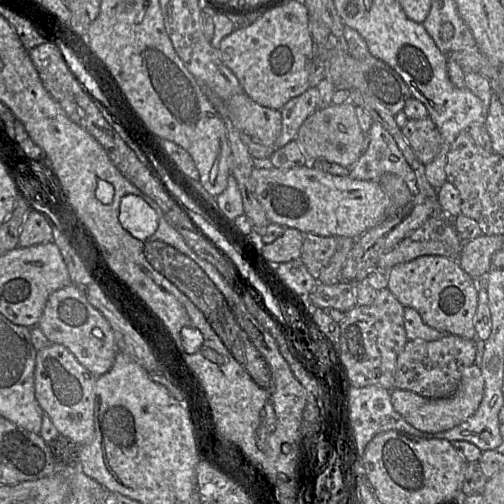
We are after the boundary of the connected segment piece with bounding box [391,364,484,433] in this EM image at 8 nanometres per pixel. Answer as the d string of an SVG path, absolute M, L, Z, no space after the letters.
M480 366L466 367L457 391L448 398L429 398L418 392L406 389L391 390L394 408L415 428L426 433L444 432L458 426L478 410L484 396L484 377Z

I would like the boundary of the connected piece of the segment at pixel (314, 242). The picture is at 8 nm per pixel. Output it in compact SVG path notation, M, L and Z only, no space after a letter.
M304 234L301 260L309 273L318 280L321 271L328 265L338 247L339 237L324 237Z

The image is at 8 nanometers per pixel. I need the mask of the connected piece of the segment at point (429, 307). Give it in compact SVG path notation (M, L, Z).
M423 255L392 267L387 288L404 306L415 309L423 322L440 332L476 340L474 317L478 307L478 281L470 277L457 259Z

